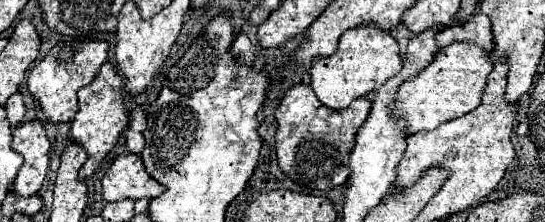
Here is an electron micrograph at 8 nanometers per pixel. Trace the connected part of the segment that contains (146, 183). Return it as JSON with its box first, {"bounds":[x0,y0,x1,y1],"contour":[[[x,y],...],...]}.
{"bounds":[103,154,165,202],"contour":[[[121,154],[103,176],[103,196],[109,202],[123,198],[157,198],[165,192],[165,186],[149,176],[141,156]]]}

